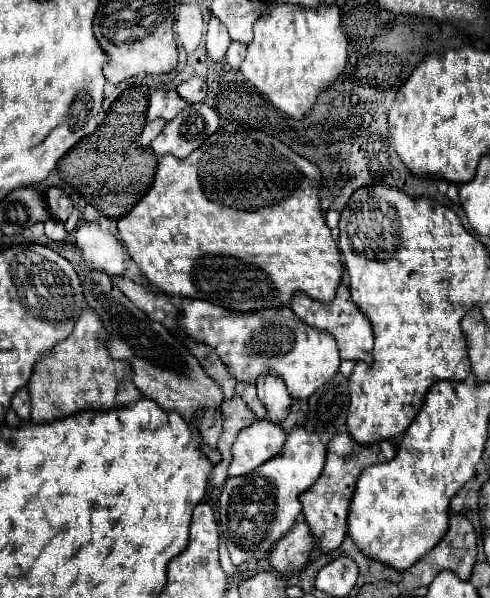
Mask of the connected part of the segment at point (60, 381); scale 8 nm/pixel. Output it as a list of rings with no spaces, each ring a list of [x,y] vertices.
[[[86,307],[76,321],[72,333],[58,341],[48,353],[44,353],[28,381],[30,403],[32,403],[32,421],[52,421],[58,417],[72,415],[86,409],[114,409],[126,403],[140,399],[140,391],[132,381],[132,367],[128,361],[116,361],[108,351],[108,331],[104,331],[100,315]]]

